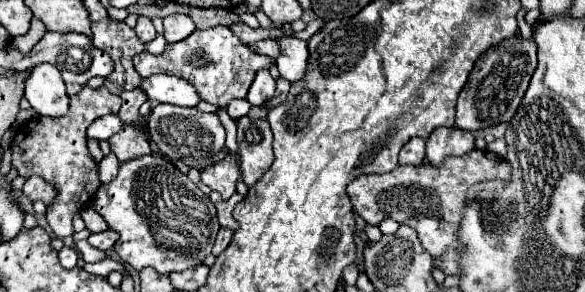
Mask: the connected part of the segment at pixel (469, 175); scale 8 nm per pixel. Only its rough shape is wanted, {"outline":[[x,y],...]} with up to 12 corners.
{"outline":[[474,149],[442,167],[398,165],[348,183],[354,213],[414,227],[440,257],[460,247],[466,191],[510,179],[510,165]]}

